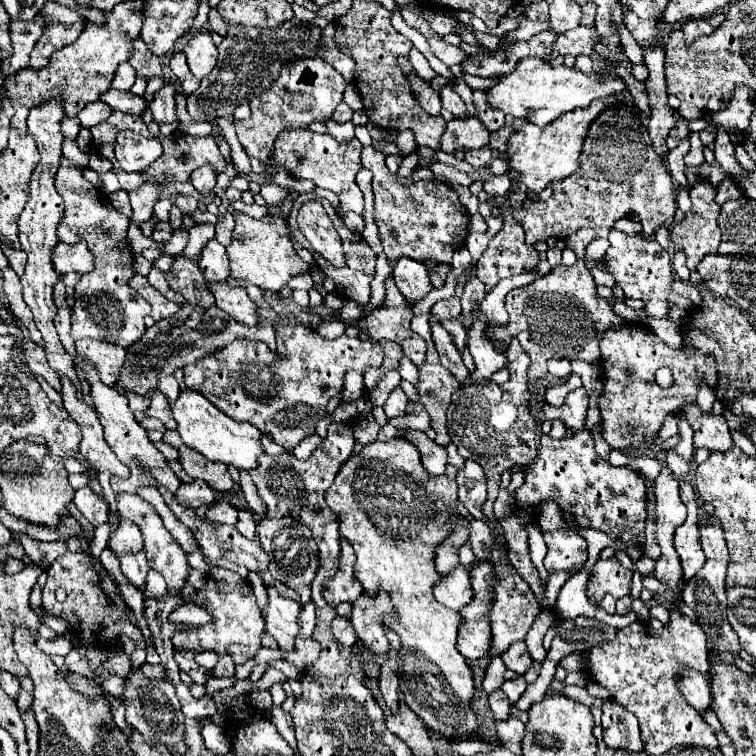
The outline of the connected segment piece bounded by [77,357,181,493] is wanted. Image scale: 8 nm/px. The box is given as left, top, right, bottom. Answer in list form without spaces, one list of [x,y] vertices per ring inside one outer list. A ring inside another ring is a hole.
[[[79,357],[79,363],[77,363],[77,369],[85,375],[85,381],[89,383],[91,387],[91,399],[93,399],[93,409],[97,411],[97,417],[105,429],[105,441],[109,443],[109,447],[113,449],[113,453],[117,455],[117,459],[121,463],[125,463],[129,469],[131,469],[131,477],[129,479],[119,479],[119,477],[111,477],[111,487],[115,493],[121,493],[121,491],[135,491],[137,487],[141,485],[165,485],[169,491],[177,491],[177,487],[181,485],[181,481],[177,479],[177,475],[169,469],[167,465],[167,459],[155,449],[155,445],[149,441],[145,429],[137,423],[133,411],[129,409],[129,403],[127,403],[127,397],[117,391],[115,387],[111,385],[105,385],[101,381],[101,377],[97,377],[97,369],[93,369],[93,365],[89,365],[89,361],[85,361],[83,357]]]

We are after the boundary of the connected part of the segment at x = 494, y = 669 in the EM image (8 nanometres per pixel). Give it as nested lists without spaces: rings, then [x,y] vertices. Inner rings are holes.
[[[501,655],[493,657],[487,671],[485,671],[485,679],[483,679],[483,689],[487,693],[499,689],[507,679],[517,679],[515,673],[509,673],[509,669],[505,669],[505,663],[501,661]]]

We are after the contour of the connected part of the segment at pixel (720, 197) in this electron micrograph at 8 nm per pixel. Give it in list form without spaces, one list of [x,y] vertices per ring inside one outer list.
[[[723,179],[721,185],[717,187],[717,203],[723,205],[729,199],[741,199],[745,193],[741,193],[741,185],[737,185],[737,181],[733,179]]]

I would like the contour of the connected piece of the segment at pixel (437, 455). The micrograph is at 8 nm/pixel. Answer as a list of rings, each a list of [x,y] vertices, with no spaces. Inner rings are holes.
[[[409,429],[405,435],[419,451],[421,451],[421,461],[425,465],[425,469],[431,475],[441,475],[445,473],[445,465],[447,465],[447,451],[445,447],[437,445],[433,439],[429,439],[425,433],[421,431],[413,431]]]

